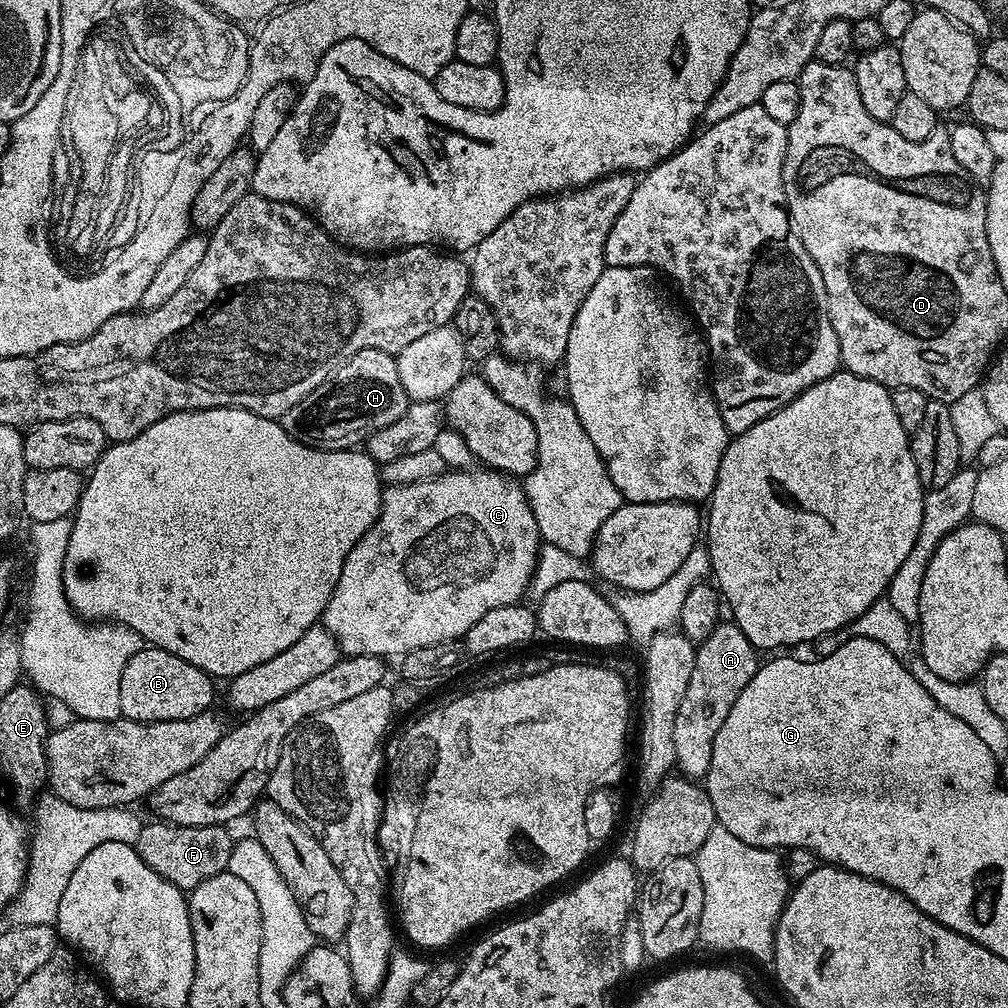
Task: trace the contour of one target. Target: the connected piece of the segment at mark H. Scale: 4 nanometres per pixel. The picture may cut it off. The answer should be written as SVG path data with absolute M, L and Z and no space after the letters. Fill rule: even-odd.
M362 350L343 361L302 402L290 406L278 422L290 438L302 442L304 447L337 453L351 449L351 444L359 440L361 443L374 430L382 430L382 426L390 426L390 422L402 418L409 403L402 380L398 378L395 355L382 350Z

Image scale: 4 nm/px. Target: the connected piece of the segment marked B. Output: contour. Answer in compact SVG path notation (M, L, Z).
M144 646L140 652L134 654L122 671L121 690L121 717L126 720L140 720L146 722L166 722L167 720L189 720L198 714L209 711L213 707L212 699L216 696L213 677L207 672L170 654L161 648Z

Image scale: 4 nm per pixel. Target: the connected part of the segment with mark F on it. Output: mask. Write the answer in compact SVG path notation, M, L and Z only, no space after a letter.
M163 822L141 823L138 830L138 838L134 845L136 852L166 882L178 886L181 890L191 890L206 882L206 878L214 878L214 874L225 871L230 862L230 854L234 843L234 836L228 833L229 829L223 824L211 824L210 826L178 826L177 824L165 824Z

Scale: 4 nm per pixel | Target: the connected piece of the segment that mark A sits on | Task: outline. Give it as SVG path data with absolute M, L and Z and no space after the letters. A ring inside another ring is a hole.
M721 622L704 640L699 641L694 658L694 670L690 670L690 683L682 694L682 706L678 706L678 718L674 718L674 754L679 775L693 781L705 779L710 770L712 743L730 714L730 706L738 702L738 694L746 690L750 678L758 667L758 650L742 634L737 624Z

